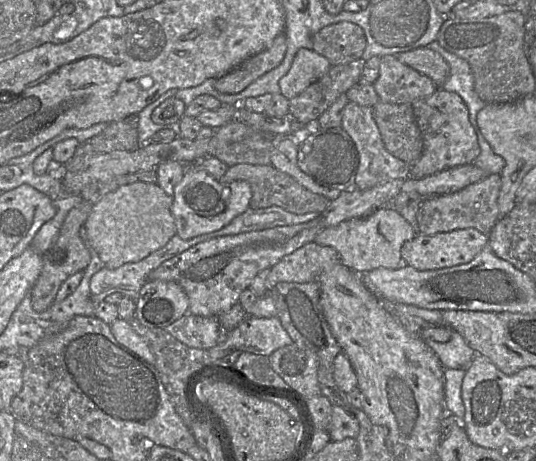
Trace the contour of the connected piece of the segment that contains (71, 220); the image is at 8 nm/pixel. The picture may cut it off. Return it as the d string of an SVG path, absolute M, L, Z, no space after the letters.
M83 200L83 202L73 207L66 215L60 228L58 237L45 252L41 272L35 285L31 289L32 308L37 312L43 312L54 303L54 299L62 283L72 274L83 271L89 264L91 256L85 247L79 231L87 220L93 204Z

